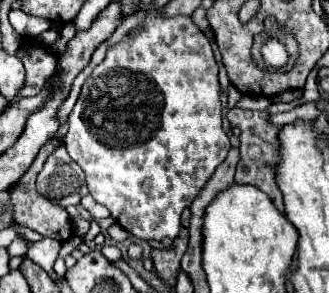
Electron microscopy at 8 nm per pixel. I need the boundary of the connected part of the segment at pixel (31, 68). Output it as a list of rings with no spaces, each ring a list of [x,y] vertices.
[[[35,44],[33,50],[23,56],[23,66],[27,70],[27,76],[25,76],[23,88],[19,90],[19,98],[35,96],[41,92],[41,86],[45,86],[47,78],[57,68],[57,58],[47,46]]]

